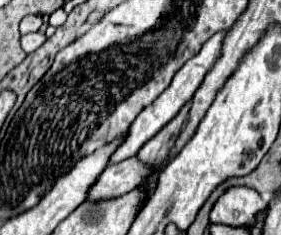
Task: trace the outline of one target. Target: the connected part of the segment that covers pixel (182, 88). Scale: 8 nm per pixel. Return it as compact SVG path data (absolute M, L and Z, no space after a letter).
M219 31L215 37L211 37L211 39L203 45L203 49L201 49L191 61L187 61L185 67L181 67L181 71L173 77L171 85L169 85L151 105L147 105L145 111L139 113L139 117L131 123L131 127L129 127L127 137L123 139L123 143L121 143L121 145L115 149L115 153L109 157L109 165L121 163L121 161L125 161L125 159L129 159L129 157L135 157L137 151L139 151L151 137L155 137L155 133L159 133L161 127L167 125L167 123L179 113L179 109L181 109L185 103L189 103L189 101L193 99L193 95L195 95L199 83L203 81L203 75L207 73L207 67L211 67L211 63L215 61L215 55L219 55L219 43L221 43L221 39L223 39L223 31Z

